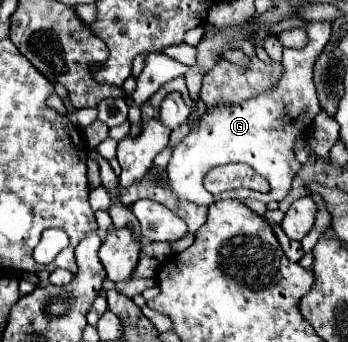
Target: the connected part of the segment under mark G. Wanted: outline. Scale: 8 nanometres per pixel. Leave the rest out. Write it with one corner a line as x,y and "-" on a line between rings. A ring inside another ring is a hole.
310,21
306,27
308,43
304,49
291,49
284,47
282,67
284,73
278,83
258,97
246,99
236,105
214,105
206,109
198,125
174,147
174,155
168,163
168,181
170,189
190,203
212,205
220,199
256,199
262,203
268,201
282,201
292,185
292,177
300,171
302,163
294,157
296,141
304,139
308,133
314,117
322,111
316,89
312,83
312,67
316,57
322,53
324,45
330,37
330,21
-
228,163
246,163
256,173
270,181
268,193
256,193
250,189
230,189
218,195
212,195
204,189
204,177
212,167
228,165

